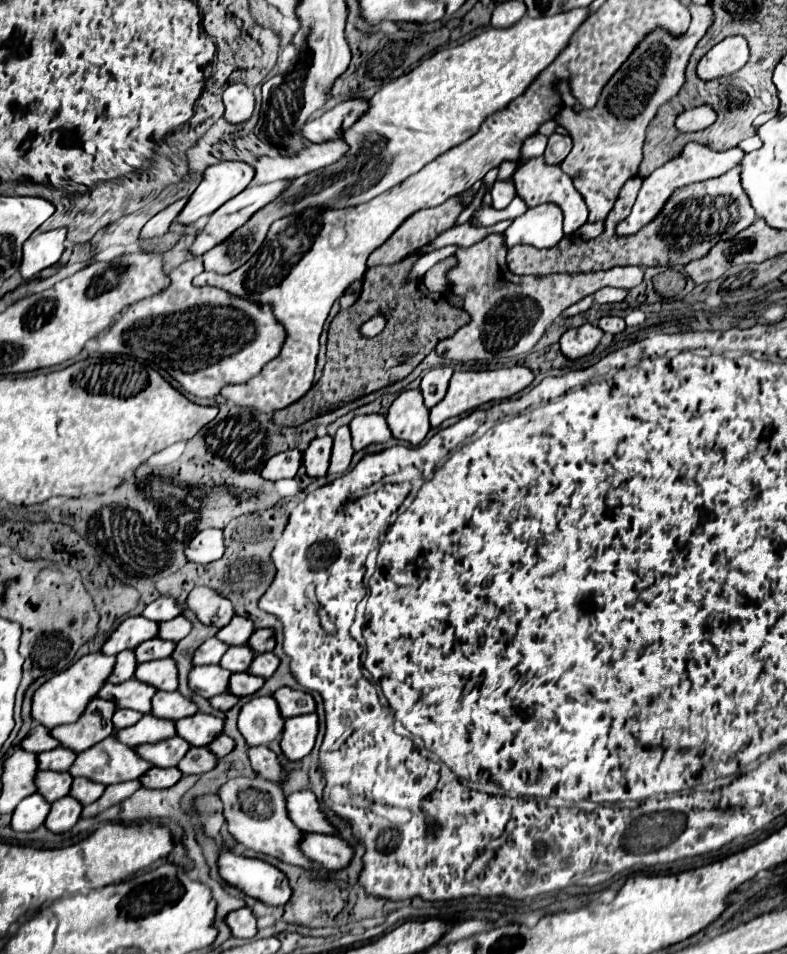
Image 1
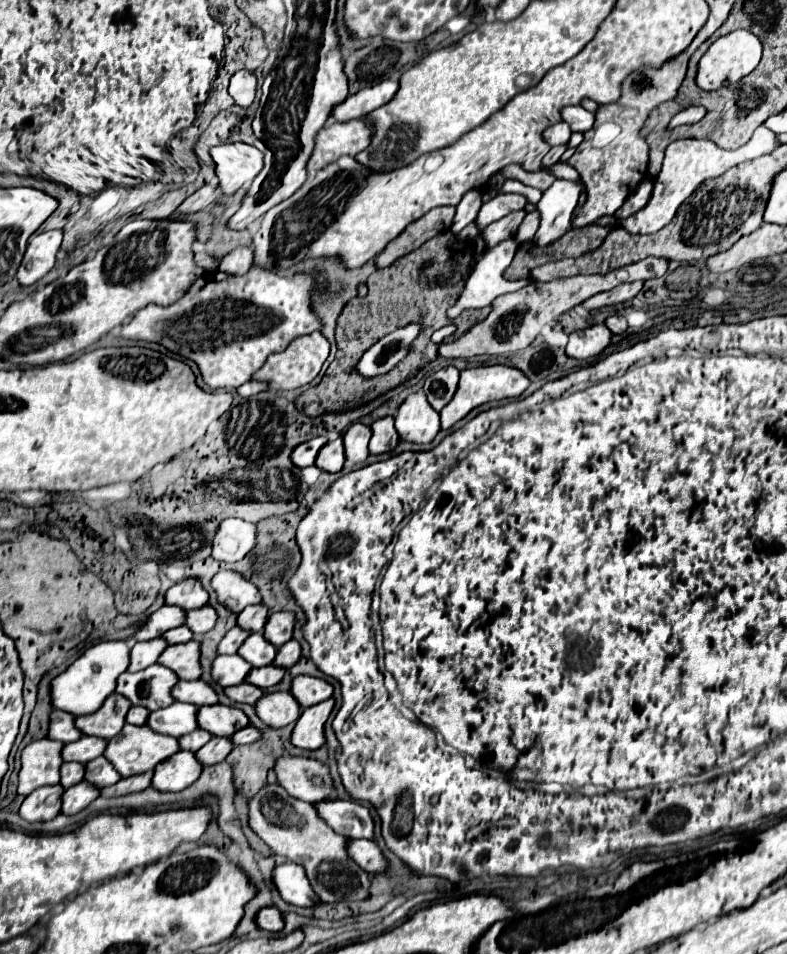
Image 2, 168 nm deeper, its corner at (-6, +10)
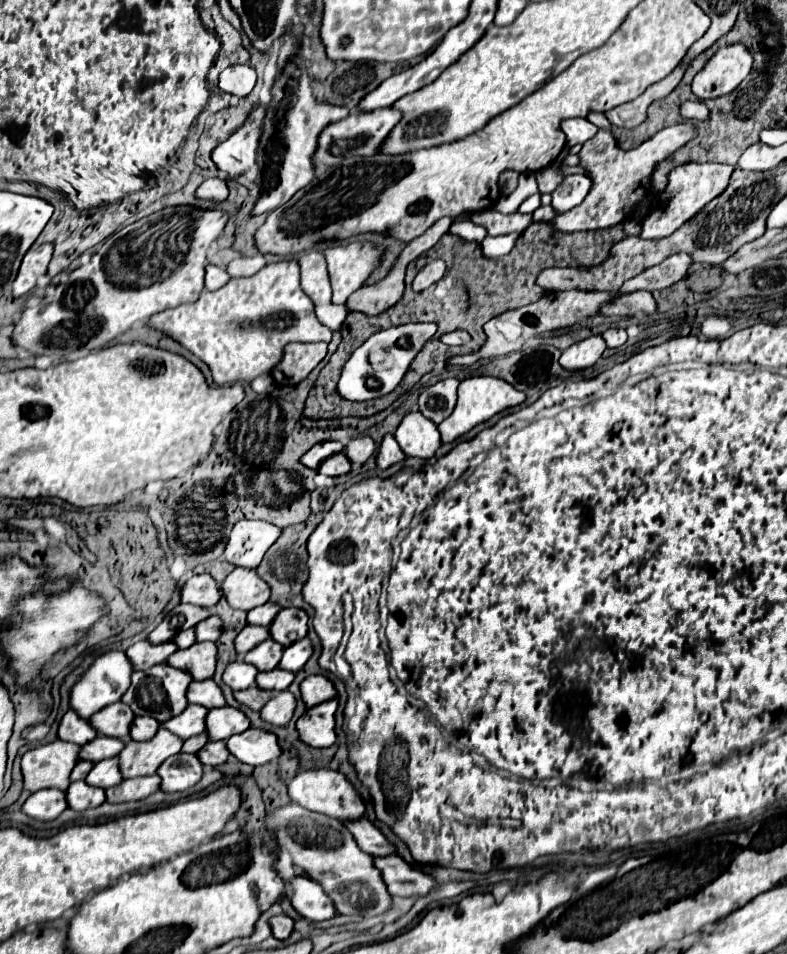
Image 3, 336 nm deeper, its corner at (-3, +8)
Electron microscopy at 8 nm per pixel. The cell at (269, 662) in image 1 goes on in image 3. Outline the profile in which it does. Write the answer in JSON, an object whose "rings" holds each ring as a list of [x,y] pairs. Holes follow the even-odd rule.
{"rings":[[[303,638],[303,640],[299,640],[299,642],[295,642],[295,644],[285,648],[283,658],[279,662],[279,668],[281,670],[289,670],[289,672],[299,672],[307,664],[311,654],[313,654],[311,640]]]}

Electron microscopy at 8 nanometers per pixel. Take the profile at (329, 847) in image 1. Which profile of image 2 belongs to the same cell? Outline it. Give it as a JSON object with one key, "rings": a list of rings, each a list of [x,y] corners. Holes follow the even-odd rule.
{"rings":[[[348,840],[348,856],[368,874],[384,872],[386,860],[374,840]]]}

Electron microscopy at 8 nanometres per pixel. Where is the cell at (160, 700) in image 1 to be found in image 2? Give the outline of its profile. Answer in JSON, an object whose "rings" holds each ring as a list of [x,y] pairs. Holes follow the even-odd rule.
{"rings":[[[202,680],[178,682],[172,688],[172,696],[178,702],[188,702],[188,704],[194,704],[194,706],[206,706],[206,704],[216,704],[218,702],[216,692]]]}

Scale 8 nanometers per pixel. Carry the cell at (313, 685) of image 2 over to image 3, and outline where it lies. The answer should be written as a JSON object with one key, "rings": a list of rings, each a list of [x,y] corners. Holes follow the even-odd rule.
{"rings":[[[317,674],[317,676],[307,676],[301,682],[301,696],[303,696],[303,702],[307,704],[307,708],[311,708],[311,706],[317,706],[321,702],[335,698],[337,690],[327,676]]]}

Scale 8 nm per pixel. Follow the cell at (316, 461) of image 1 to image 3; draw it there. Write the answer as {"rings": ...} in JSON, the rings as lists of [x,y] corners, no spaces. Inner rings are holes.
{"rings":[[[339,452],[339,456],[331,456],[319,468],[319,472],[325,474],[325,476],[343,476],[349,470],[351,470],[351,462],[349,462],[349,458],[343,452]]]}

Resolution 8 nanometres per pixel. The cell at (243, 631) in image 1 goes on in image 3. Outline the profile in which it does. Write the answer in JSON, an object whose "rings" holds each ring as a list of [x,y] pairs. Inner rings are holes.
{"rings":[[[267,602],[263,606],[257,606],[253,610],[247,612],[247,620],[249,624],[257,624],[257,626],[269,626],[273,622],[273,618],[279,614],[281,606],[275,602]]]}

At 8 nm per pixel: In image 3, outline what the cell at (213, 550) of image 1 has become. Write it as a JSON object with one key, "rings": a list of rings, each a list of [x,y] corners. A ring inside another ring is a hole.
{"rings":[[[241,520],[233,526],[225,548],[227,562],[245,568],[257,568],[265,552],[281,536],[281,528],[263,520]]]}

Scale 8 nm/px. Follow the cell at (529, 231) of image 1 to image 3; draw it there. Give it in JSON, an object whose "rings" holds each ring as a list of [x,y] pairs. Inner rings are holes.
{"rings":[[[583,174],[567,176],[559,184],[559,188],[553,192],[553,202],[551,204],[553,204],[555,210],[567,212],[569,208],[575,208],[577,204],[583,202],[589,188],[591,188],[591,180],[587,176],[583,176]]]}

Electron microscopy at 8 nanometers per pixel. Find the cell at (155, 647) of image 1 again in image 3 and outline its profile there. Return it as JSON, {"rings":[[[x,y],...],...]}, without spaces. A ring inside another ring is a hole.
{"rings":[[[189,628],[189,630],[185,630],[185,632],[179,632],[173,640],[175,640],[175,644],[177,644],[179,648],[189,648],[189,646],[195,642],[195,630]]]}

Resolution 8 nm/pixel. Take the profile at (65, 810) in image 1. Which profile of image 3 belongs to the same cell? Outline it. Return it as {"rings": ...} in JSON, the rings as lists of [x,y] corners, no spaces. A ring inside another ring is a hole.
{"rings":[[[71,782],[67,788],[67,800],[69,808],[73,810],[87,810],[87,808],[97,808],[105,802],[105,790],[89,786],[87,782]]]}

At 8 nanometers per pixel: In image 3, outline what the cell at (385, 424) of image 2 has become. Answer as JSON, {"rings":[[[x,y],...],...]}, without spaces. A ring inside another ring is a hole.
{"rings":[[[387,434],[387,436],[383,438],[383,442],[381,442],[381,446],[379,446],[377,468],[379,468],[379,470],[387,470],[387,468],[391,468],[393,464],[403,462],[403,460],[405,460],[405,454],[401,452],[397,440],[395,440],[391,434]]]}

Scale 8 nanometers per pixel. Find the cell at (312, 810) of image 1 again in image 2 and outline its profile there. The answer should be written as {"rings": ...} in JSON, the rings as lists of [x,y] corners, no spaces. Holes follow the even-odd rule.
{"rings":[[[322,800],[314,804],[318,816],[338,834],[346,838],[368,838],[372,840],[372,818],[368,808],[352,800]]]}

